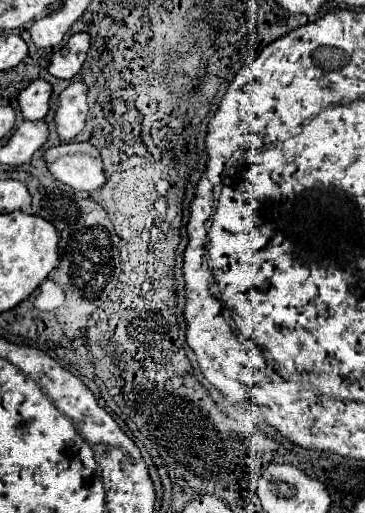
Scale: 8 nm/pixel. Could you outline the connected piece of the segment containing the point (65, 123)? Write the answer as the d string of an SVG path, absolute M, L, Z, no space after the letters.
M71 82L59 96L59 108L55 114L57 134L69 142L85 126L89 106L87 106L87 86L83 82Z

